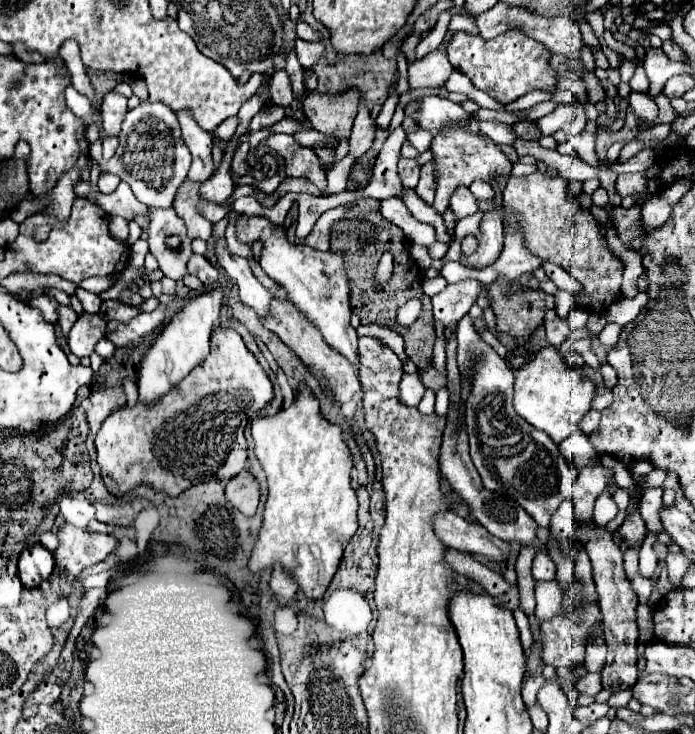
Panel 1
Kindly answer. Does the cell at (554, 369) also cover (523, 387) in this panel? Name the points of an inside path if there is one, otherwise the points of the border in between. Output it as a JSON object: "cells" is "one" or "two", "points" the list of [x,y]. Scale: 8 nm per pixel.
{"cells":"one","points":[[538,385]]}

